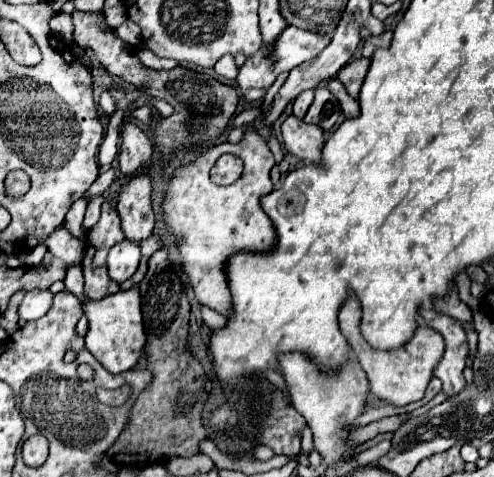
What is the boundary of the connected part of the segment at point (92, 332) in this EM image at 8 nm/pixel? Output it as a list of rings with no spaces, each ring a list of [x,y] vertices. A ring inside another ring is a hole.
[[[136,288],[110,294],[102,300],[90,300],[82,306],[84,314],[90,320],[90,330],[86,334],[88,352],[110,372],[122,374],[138,364],[142,358],[142,348],[146,344],[146,332],[140,310],[140,294]]]

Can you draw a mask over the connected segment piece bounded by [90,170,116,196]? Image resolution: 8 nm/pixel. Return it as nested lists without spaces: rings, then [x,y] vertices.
[[[108,170],[108,172],[102,172],[100,176],[98,176],[98,180],[90,186],[90,194],[92,196],[98,196],[98,194],[102,194],[112,182],[114,182],[114,178],[116,178],[116,174],[112,172],[112,170]]]

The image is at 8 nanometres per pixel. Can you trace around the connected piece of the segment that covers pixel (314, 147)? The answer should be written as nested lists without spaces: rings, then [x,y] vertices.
[[[288,116],[282,124],[284,148],[296,158],[308,164],[320,164],[324,148],[324,132],[318,126],[304,124],[302,120]]]

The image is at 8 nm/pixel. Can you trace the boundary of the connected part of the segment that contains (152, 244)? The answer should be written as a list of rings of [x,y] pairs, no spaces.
[[[150,236],[148,240],[144,240],[142,244],[140,244],[140,250],[142,250],[142,256],[146,258],[146,260],[150,260],[150,256],[158,250],[162,246],[162,240],[160,240],[160,236]]]

